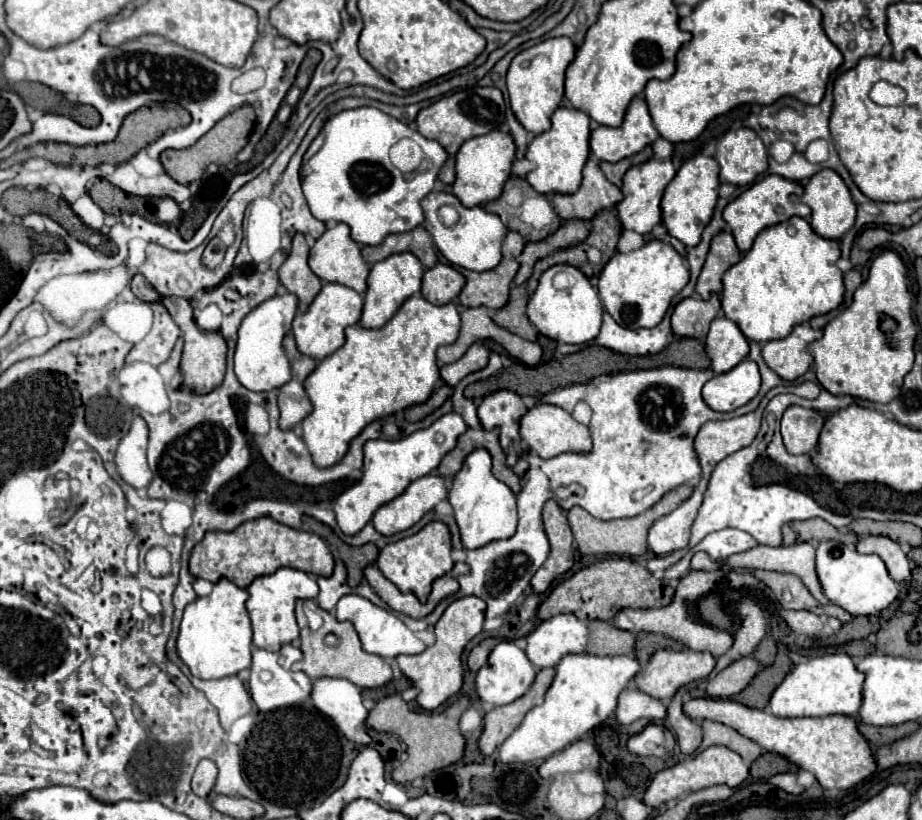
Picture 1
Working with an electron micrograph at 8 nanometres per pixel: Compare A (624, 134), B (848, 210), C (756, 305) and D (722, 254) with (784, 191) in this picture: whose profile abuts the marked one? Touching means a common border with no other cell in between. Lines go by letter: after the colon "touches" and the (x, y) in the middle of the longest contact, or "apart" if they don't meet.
A: apart
B: touches (805, 202)
C: touches (771, 226)
D: touches (735, 240)

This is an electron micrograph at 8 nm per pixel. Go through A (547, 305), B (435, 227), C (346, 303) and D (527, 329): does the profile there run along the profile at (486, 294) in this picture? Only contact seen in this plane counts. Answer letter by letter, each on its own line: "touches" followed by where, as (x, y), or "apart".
A: apart
B: touches (490, 268)
C: apart
D: touches (507, 301)

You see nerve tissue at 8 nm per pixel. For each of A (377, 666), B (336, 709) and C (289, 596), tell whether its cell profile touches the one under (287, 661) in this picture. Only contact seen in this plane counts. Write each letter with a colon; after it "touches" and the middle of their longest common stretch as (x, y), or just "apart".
A: touches (300, 661)
B: touches (311, 690)
C: touches (279, 649)

